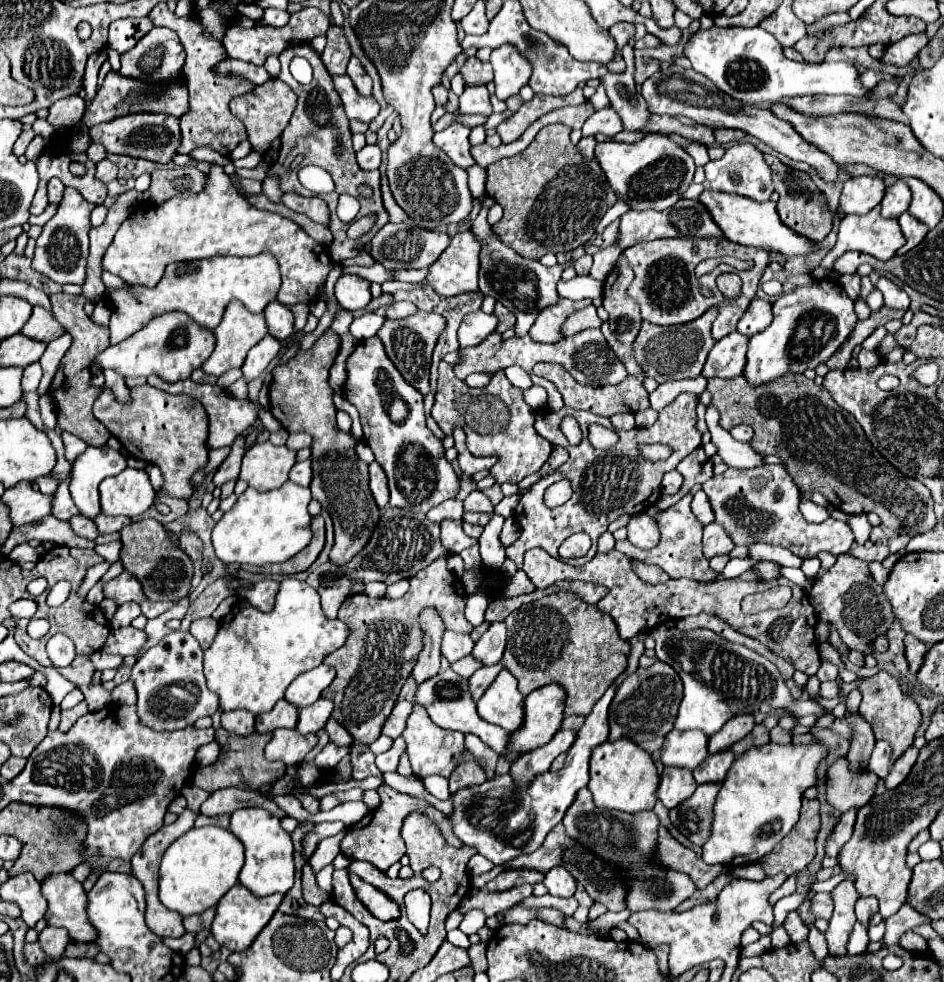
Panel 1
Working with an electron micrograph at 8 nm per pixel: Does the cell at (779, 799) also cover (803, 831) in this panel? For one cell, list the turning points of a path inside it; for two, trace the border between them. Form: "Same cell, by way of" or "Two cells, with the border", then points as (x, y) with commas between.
Two cells, with the border (758, 863), (760, 858), (772, 852), (798, 823), (803, 798)

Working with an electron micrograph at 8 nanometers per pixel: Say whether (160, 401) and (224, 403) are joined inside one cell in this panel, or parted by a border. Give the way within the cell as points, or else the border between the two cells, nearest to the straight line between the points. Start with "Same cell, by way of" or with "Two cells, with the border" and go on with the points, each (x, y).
Two cells, with the border (148, 383), (150, 386), (159, 388), (164, 392), (187, 394), (204, 406), (209, 418), (207, 445), (211, 449)

